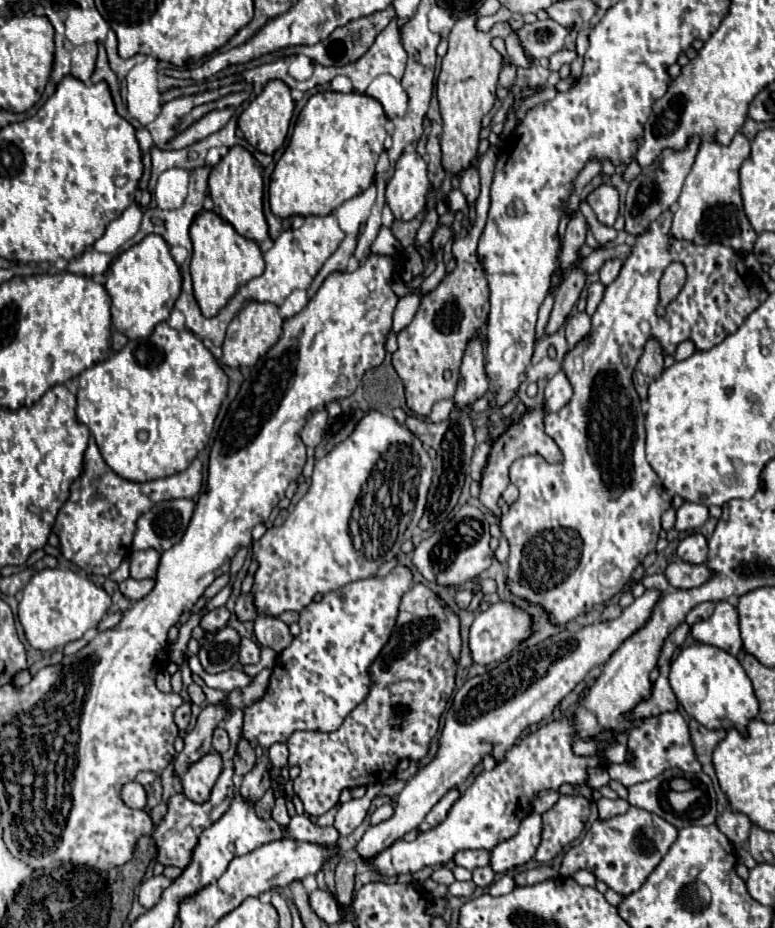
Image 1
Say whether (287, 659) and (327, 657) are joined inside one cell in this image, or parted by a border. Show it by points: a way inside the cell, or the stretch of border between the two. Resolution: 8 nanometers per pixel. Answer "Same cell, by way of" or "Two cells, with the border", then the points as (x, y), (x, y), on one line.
Same cell, by way of (286, 658), (292, 650), (301, 659), (324, 671)

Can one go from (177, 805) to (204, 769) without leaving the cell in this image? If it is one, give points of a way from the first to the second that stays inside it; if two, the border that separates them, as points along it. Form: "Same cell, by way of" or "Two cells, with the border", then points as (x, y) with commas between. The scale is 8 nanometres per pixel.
Two cells, with the border (183, 792), (192, 802), (206, 802), (225, 764)

